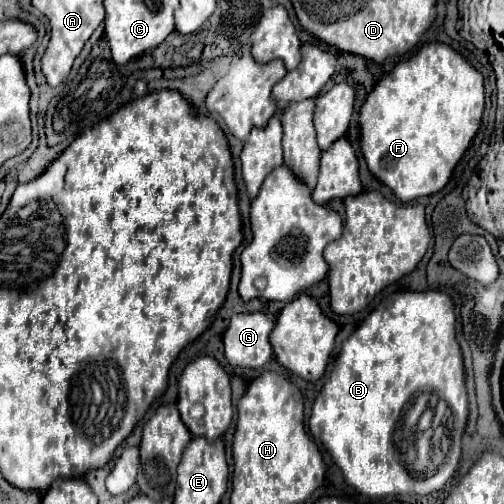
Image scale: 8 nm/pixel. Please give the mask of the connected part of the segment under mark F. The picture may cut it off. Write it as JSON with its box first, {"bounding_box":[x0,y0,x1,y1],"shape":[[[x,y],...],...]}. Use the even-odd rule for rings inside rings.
{"bounding_box":[360,44,484,202],"shape":[[[446,44],[422,46],[416,56],[396,64],[390,74],[378,80],[360,108],[360,144],[368,170],[402,202],[414,202],[440,192],[478,134],[484,106],[484,78],[478,70]]]}

